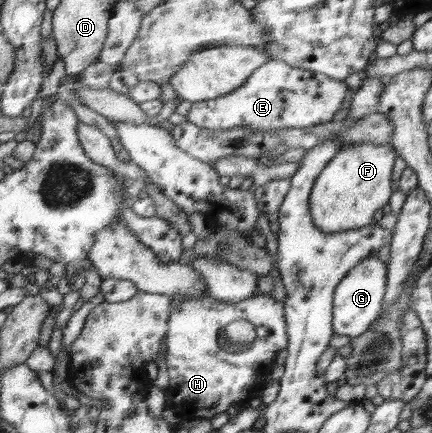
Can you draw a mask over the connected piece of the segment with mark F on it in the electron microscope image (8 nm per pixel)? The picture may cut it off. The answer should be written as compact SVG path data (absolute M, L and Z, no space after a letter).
M359 142L339 149L314 180L309 197L313 224L328 233L366 227L393 194L391 170L395 158L390 144Z

